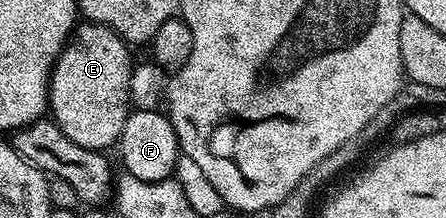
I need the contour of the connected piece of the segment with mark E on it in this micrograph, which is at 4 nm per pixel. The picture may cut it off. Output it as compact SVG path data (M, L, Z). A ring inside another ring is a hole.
M82 21L70 32L70 38L66 46L62 48L58 59L54 62L54 71L50 75L50 93L48 96L48 111L58 128L76 145L84 145L89 151L105 152L119 142L122 130L126 124L126 118L130 116L132 104L129 95L129 81L132 70L130 63L130 51L125 39L121 39L117 33L109 27L103 27L100 23Z

